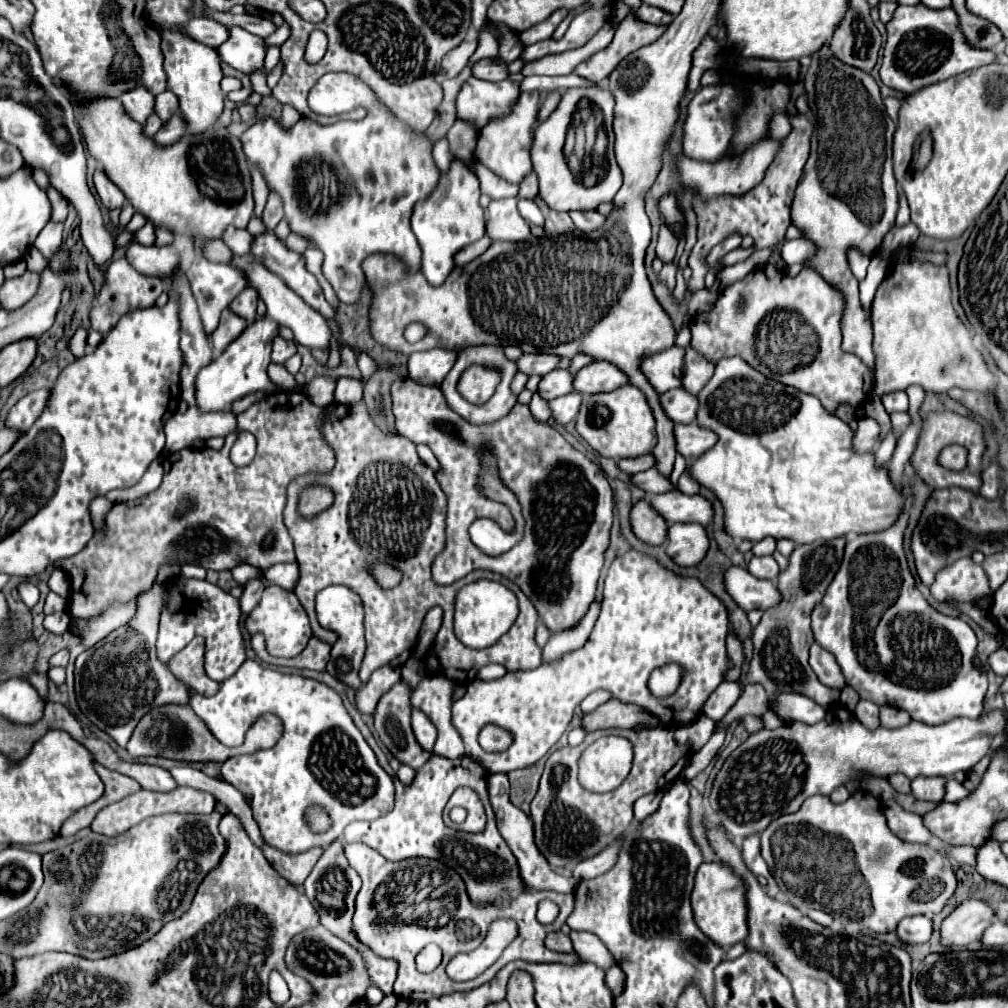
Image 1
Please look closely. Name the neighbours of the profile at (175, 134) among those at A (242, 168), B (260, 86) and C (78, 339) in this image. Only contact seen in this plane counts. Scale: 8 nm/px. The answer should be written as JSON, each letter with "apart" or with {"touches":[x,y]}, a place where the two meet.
{"A":{"touches":[167,145]},"B":"apart","C":"apart"}

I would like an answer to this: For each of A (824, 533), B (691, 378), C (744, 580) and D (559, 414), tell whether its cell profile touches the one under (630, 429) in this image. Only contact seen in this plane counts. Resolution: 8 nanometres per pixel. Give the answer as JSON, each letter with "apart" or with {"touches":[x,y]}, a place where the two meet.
{"A":"apart","B":"apart","C":"apart","D":{"touches":[579,407]}}

